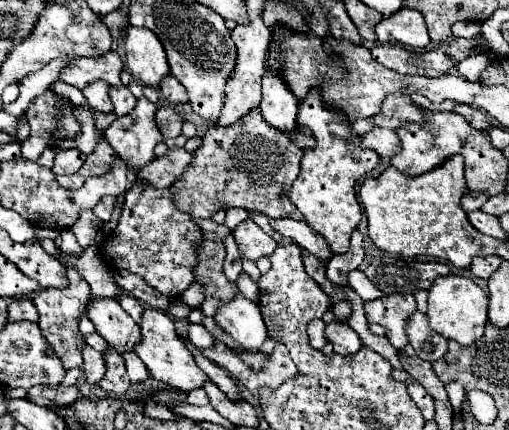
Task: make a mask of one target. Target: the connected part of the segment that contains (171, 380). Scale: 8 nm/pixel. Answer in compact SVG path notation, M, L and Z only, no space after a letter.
M145 308L145 314L143 314L143 320L141 320L141 334L143 334L143 340L137 344L135 348L135 354L145 362L149 374L167 384L169 388L173 390L179 390L179 392L185 392L189 394L191 390L195 388L201 388L209 378L207 374L195 364L191 352L187 350L187 346L181 342L181 338L177 336L175 332L175 324L173 320L161 312L161 310L153 310L153 308Z

